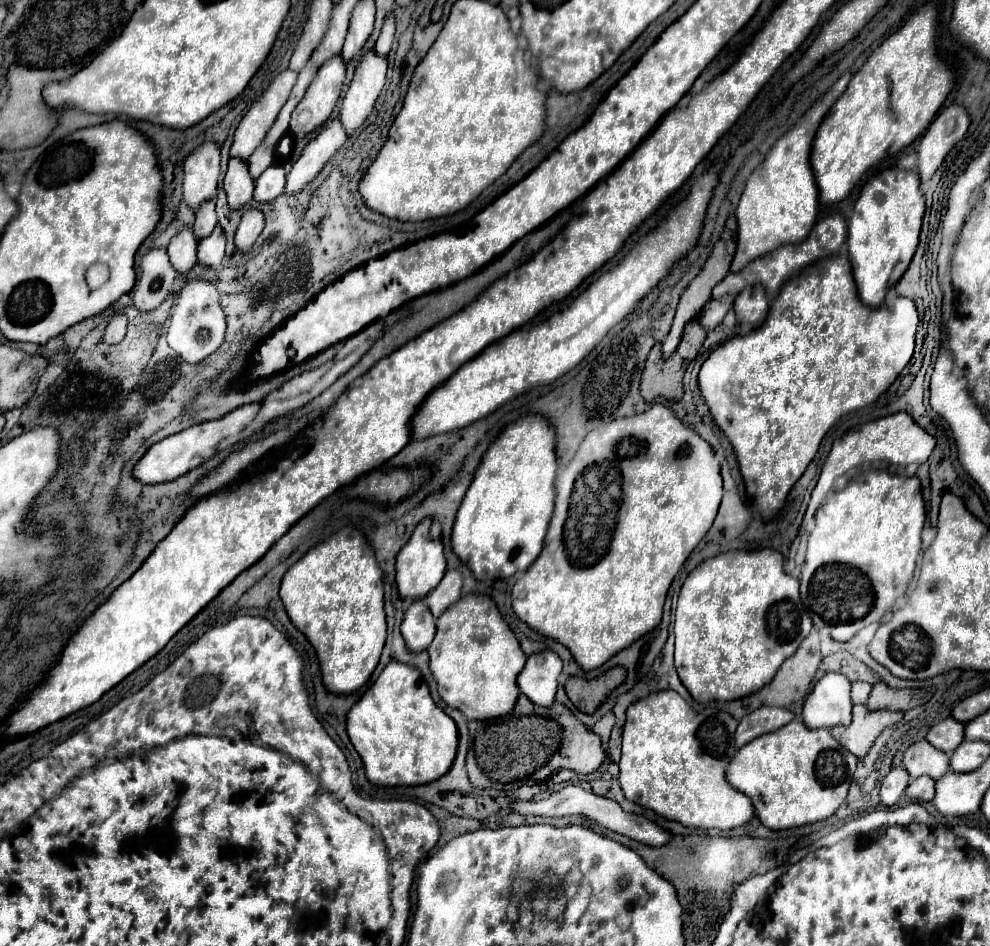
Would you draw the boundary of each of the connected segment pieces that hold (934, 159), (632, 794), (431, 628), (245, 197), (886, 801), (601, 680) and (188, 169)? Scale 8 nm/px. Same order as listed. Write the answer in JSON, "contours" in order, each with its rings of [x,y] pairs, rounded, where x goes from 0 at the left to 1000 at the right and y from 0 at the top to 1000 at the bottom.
{"contours":[[[[960,110],[954,114],[943,129],[939,131],[937,140],[929,148],[929,171],[927,171],[927,184],[931,192],[935,192],[945,178],[952,173],[954,165],[964,156],[968,148],[976,142],[980,133],[980,123],[978,116],[972,110]]],[[[681,729],[659,732],[632,751],[624,827],[634,846],[695,875],[745,875],[762,863],[754,839],[737,833],[731,814],[743,797],[743,761],[725,748],[699,753]]],[[[422,632],[412,641],[404,666],[410,677],[412,687],[416,687],[416,689],[430,687],[430,683],[438,677],[440,653],[436,651],[428,632]]],[[[232,169],[228,186],[226,186],[226,203],[230,207],[232,222],[240,222],[251,216],[257,207],[257,190],[251,186],[251,173],[242,173],[242,169]]],[[[901,812],[899,818],[891,825],[889,833],[889,848],[893,852],[903,852],[907,844],[913,839],[915,831],[919,829],[919,820],[913,812]]],[[[624,704],[598,719],[576,715],[574,721],[570,723],[570,729],[572,729],[572,736],[576,738],[576,742],[586,753],[598,755],[612,740],[612,736],[630,721],[630,717],[632,717],[632,708]]],[[[216,150],[200,154],[186,171],[186,214],[192,222],[218,209],[222,184],[222,159]]]]}

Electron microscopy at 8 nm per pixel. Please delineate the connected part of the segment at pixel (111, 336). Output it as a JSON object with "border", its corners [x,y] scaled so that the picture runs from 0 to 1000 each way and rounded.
{"border":[[[117,332],[111,342],[107,345],[107,353],[105,353],[105,362],[107,364],[119,364],[123,362],[127,355],[127,334],[125,332]]]}

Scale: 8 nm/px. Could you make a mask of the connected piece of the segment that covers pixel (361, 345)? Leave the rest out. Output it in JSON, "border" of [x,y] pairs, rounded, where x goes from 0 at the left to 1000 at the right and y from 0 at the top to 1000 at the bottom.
{"border":[[[380,338],[380,340],[372,342],[368,349],[364,349],[358,355],[354,355],[352,359],[347,359],[345,368],[341,370],[341,374],[333,383],[329,383],[329,385],[325,385],[325,387],[321,387],[317,391],[311,391],[311,393],[305,393],[305,395],[297,397],[295,402],[287,404],[281,412],[273,414],[265,425],[242,429],[242,431],[234,433],[232,438],[228,438],[222,444],[212,444],[212,446],[198,448],[194,452],[188,452],[188,455],[184,455],[184,457],[180,457],[176,461],[170,461],[170,463],[158,467],[143,482],[143,486],[135,493],[135,503],[139,507],[145,507],[147,512],[160,512],[160,510],[176,507],[176,505],[192,499],[194,495],[210,488],[222,476],[228,476],[228,474],[232,474],[232,471],[253,463],[255,459],[263,457],[273,444],[289,440],[289,438],[305,431],[307,427],[311,427],[313,423],[323,419],[329,410],[333,410],[345,395],[349,395],[376,368],[376,364],[388,353],[388,347],[390,347],[388,338]]]}

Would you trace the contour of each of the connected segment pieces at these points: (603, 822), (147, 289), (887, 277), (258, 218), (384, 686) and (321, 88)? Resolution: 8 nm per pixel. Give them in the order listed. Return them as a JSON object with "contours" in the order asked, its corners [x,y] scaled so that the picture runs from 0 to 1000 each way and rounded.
{"contours":[[[[570,831],[568,835],[560,837],[558,841],[554,841],[552,846],[545,846],[545,848],[519,848],[517,852],[517,858],[523,858],[523,860],[539,860],[539,863],[562,863],[562,865],[568,865],[568,863],[592,863],[600,869],[604,869],[606,873],[614,875],[614,877],[620,877],[624,882],[630,882],[638,888],[644,888],[644,890],[651,890],[655,894],[669,894],[677,888],[677,882],[671,879],[665,871],[657,869],[655,865],[646,863],[646,860],[634,860],[630,858],[622,848],[614,846],[614,844],[608,844],[608,841],[602,841],[600,837],[594,837],[586,831]]],[[[152,264],[141,279],[141,296],[135,309],[135,323],[141,330],[152,330],[160,326],[172,311],[172,302],[178,288],[170,275],[168,264]]],[[[893,178],[881,188],[883,190],[871,197],[857,237],[857,266],[869,315],[877,323],[889,323],[899,302],[903,302],[919,281],[927,260],[935,214],[929,203],[929,188],[921,180]]],[[[248,222],[240,237],[240,243],[238,243],[238,254],[236,254],[238,262],[244,268],[255,266],[265,243],[267,243],[267,226],[263,222]]],[[[396,698],[349,755],[349,774],[368,803],[370,822],[382,831],[430,829],[453,816],[461,801],[461,763],[438,744],[418,704]]],[[[339,59],[339,63],[331,63],[331,68],[323,72],[309,101],[295,118],[295,127],[293,127],[295,144],[307,146],[335,123],[347,91],[347,82],[349,82],[349,72],[345,59]]]]}

